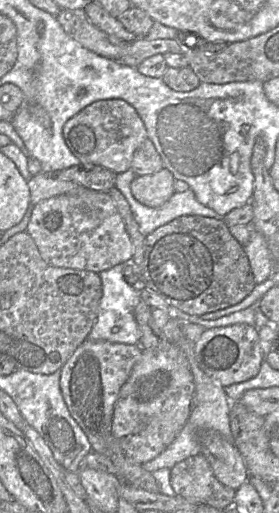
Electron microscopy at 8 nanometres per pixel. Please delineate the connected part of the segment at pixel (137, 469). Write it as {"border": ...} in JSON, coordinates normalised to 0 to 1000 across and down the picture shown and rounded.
{"border":[[[312,661],[215,719],[215,758],[254,811],[308,846],[330,877],[398,897],[437,940],[570,961],[570,947],[545,920],[523,918],[505,904],[459,893],[401,842],[409,793],[430,758],[505,690],[498,673]]]}

